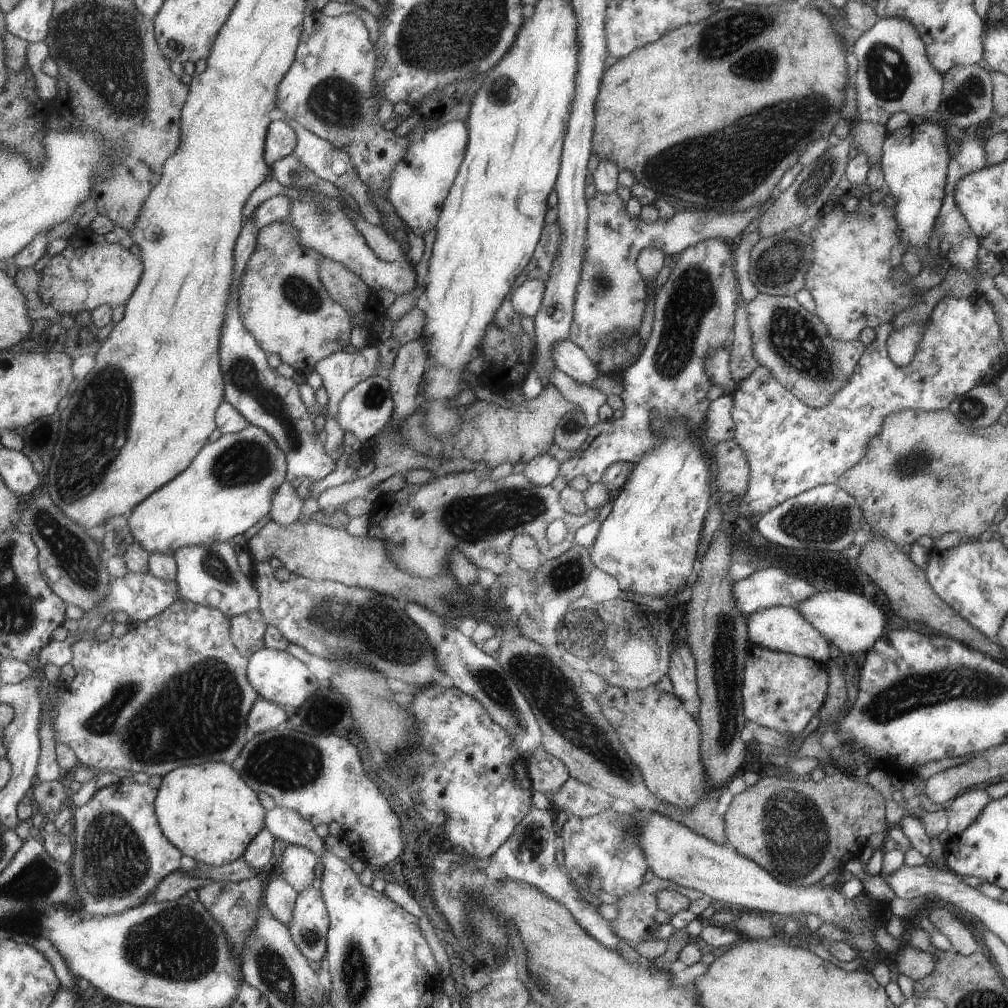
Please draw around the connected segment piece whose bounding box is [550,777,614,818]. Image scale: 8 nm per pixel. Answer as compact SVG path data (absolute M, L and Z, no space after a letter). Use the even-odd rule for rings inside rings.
M570 777L564 784L561 784L561 788L555 794L550 796L550 799L551 809L557 808L564 813L569 812L577 818L588 818L605 811L614 800Z

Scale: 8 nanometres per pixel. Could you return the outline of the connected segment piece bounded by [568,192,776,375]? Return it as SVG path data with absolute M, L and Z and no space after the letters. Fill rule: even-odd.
M595 192L595 195L586 200L587 222L585 222L585 250L583 250L583 262L579 270L579 282L575 286L573 294L573 315L569 326L568 340L585 352L585 356L593 362L595 370L600 375L607 375L614 370L624 370L633 364L641 354L644 345L640 344L638 330L645 318L645 310L649 310L649 282L640 275L636 267L636 260L641 250L645 248L657 248L671 256L676 256L685 248L709 238L725 238L731 240L739 233L745 232L749 227L757 223L761 212L765 211L776 197L776 192L768 199L764 206L753 206L743 212L712 212L705 214L705 210L699 212L673 212L666 220L655 218L651 224L640 216L629 217L625 213L625 202L618 198L616 192Z

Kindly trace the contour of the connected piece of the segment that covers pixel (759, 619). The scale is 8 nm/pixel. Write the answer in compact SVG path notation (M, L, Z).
M769 606L759 608L756 613L749 614L746 618L748 620L748 642L753 642L753 644L763 646L763 648L769 648L769 650L806 657L819 663L829 660L829 656L831 656L829 644L825 642L824 636L819 634L805 620L805 616L801 616L793 607Z

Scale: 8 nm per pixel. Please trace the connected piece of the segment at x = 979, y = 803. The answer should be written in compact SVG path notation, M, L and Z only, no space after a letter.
M985 790L959 793L945 810L946 830L949 830L953 836L963 832L971 824L971 820L983 810L983 806L987 806L989 800L989 794Z

